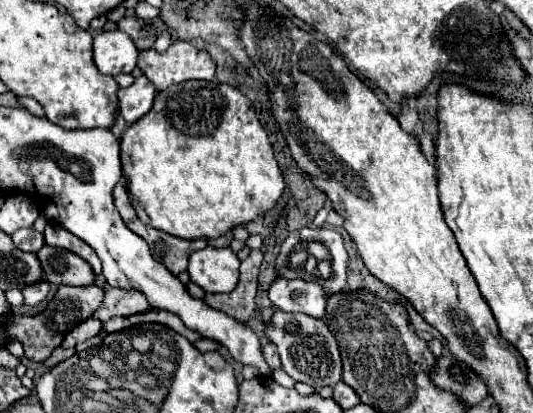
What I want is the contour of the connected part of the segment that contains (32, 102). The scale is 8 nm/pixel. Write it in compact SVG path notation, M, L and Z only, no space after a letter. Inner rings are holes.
M17 97L18 101L29 110L31 114L37 117L45 117L45 112L40 104L32 97Z

